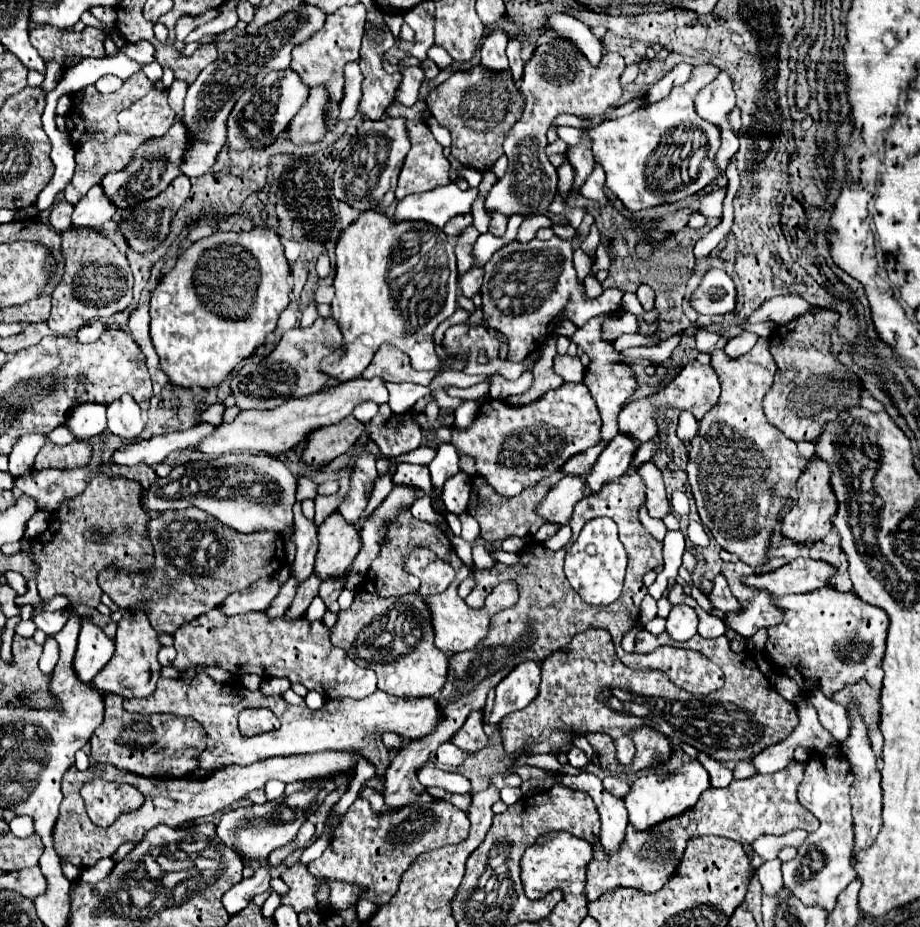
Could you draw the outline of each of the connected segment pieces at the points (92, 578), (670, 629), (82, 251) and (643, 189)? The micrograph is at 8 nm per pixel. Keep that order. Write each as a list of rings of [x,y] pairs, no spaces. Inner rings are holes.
[[[97,475],[91,479],[91,483],[87,485],[87,489],[75,497],[75,499],[67,499],[61,503],[61,507],[51,515],[49,521],[49,529],[39,535],[33,541],[33,557],[39,563],[41,571],[37,573],[37,589],[43,601],[49,601],[53,595],[63,593],[69,597],[69,603],[87,603],[89,607],[97,607],[97,603],[101,601],[101,587],[97,585],[97,573],[101,569],[105,569],[107,565],[117,565],[119,569],[123,567],[123,571],[129,573],[141,573],[143,569],[147,569],[153,563],[153,547],[147,539],[147,513],[141,507],[141,491],[143,487],[137,481],[129,481],[123,477],[115,477],[115,479],[107,479],[105,475]],[[83,531],[97,531],[103,535],[109,535],[107,541],[87,541],[83,537]]]
[[[677,605],[671,609],[669,617],[667,617],[667,635],[673,641],[687,641],[697,633],[697,613],[693,607],[689,605]]]
[[[67,229],[61,233],[61,253],[65,257],[65,273],[51,293],[51,315],[47,325],[55,335],[71,335],[83,325],[107,319],[125,311],[133,301],[133,275],[127,257],[113,241],[93,229]]]
[[[695,63],[691,77],[683,83],[671,89],[671,93],[643,109],[633,111],[627,117],[615,119],[615,121],[605,121],[593,129],[581,131],[575,127],[557,127],[557,137],[563,139],[569,147],[577,145],[582,136],[587,136],[592,143],[593,155],[599,159],[599,163],[605,172],[605,185],[613,191],[613,195],[629,209],[629,211],[641,211],[641,209],[651,209],[663,203],[677,203],[689,195],[699,193],[703,187],[707,187],[715,177],[717,169],[713,163],[713,157],[719,149],[721,135],[719,129],[707,121],[703,121],[693,107],[693,97],[695,93],[709,85],[717,77],[719,69],[711,67],[709,63]]]

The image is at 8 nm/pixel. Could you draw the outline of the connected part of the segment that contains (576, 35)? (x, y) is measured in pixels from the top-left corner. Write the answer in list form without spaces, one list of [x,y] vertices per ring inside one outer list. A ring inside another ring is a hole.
[[[551,13],[547,15],[543,27],[549,27],[555,37],[563,37],[569,43],[575,43],[575,47],[579,47],[579,51],[587,57],[587,61],[591,63],[591,67],[597,67],[601,61],[601,43],[595,39],[595,35],[591,33],[591,29],[581,23],[579,19],[565,15],[565,13]]]

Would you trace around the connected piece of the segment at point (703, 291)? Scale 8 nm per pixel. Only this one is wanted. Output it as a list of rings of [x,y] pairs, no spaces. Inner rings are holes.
[[[713,269],[713,271],[707,271],[699,283],[699,287],[691,293],[691,307],[701,313],[701,315],[725,315],[725,313],[731,313],[735,309],[735,283],[733,279],[725,273],[725,271],[719,271],[719,269]]]

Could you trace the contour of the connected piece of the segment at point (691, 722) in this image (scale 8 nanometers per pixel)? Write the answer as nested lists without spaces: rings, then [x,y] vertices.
[[[587,629],[575,635],[565,649],[553,651],[553,655],[543,659],[539,695],[525,709],[509,713],[501,721],[505,751],[509,755],[523,751],[533,755],[551,751],[567,753],[575,731],[603,731],[615,739],[617,759],[631,763],[635,745],[627,733],[639,727],[653,727],[671,741],[687,743],[717,761],[741,761],[791,735],[799,721],[797,709],[767,683],[749,655],[733,653],[727,637],[703,639],[695,635],[687,641],[687,649],[703,653],[721,667],[725,685],[719,691],[709,697],[691,695],[675,687],[659,671],[643,673],[625,667],[617,659],[613,641],[605,629]]]

